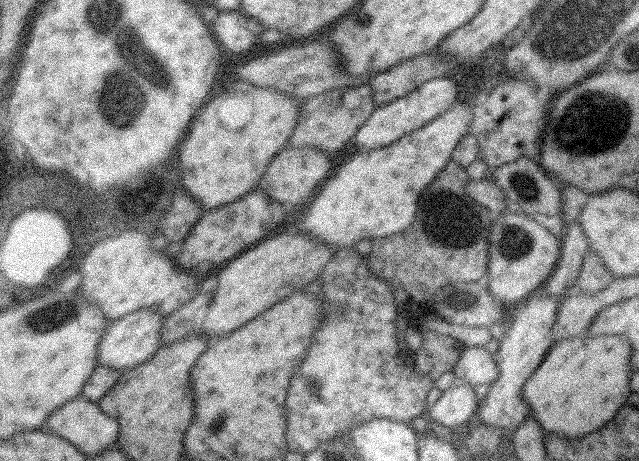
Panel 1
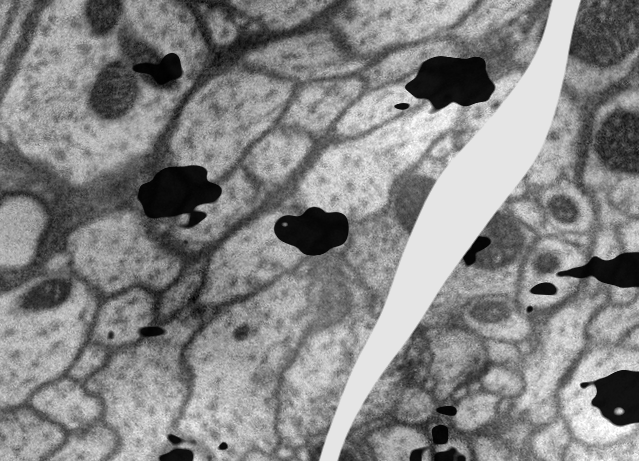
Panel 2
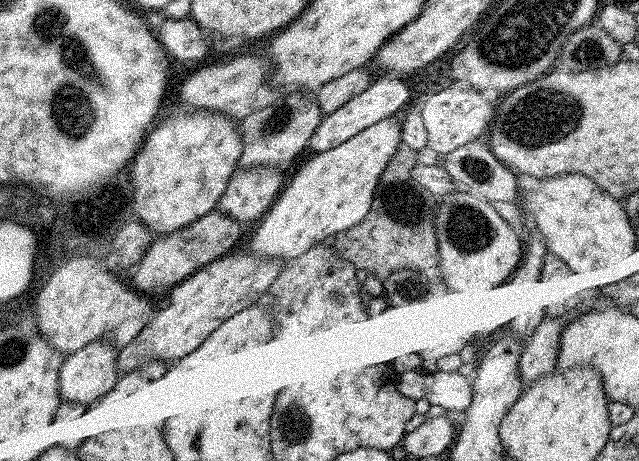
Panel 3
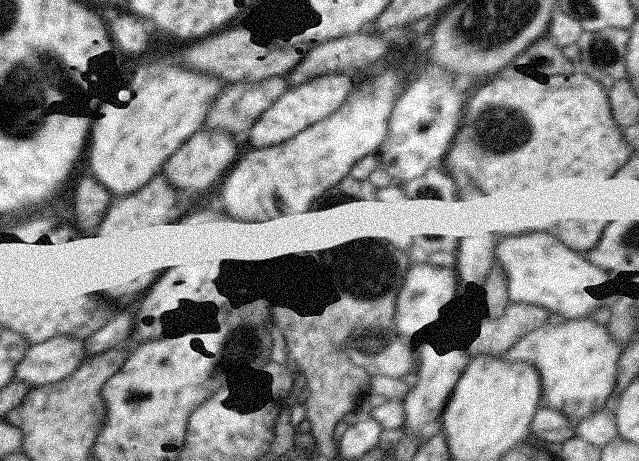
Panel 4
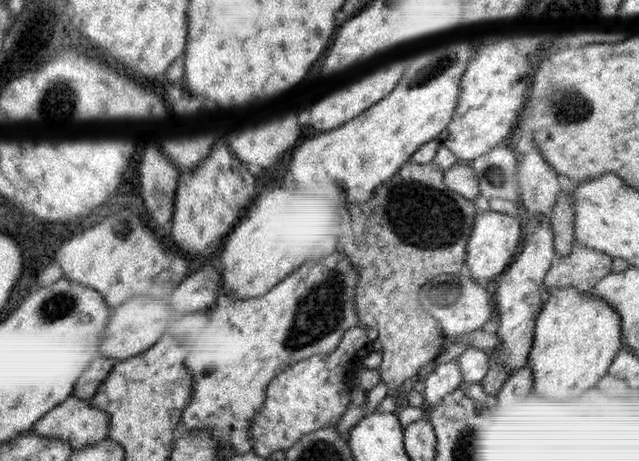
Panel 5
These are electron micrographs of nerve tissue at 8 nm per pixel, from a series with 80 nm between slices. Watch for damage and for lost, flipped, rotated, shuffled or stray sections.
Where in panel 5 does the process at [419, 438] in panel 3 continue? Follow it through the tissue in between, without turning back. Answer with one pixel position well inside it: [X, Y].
[444, 380]

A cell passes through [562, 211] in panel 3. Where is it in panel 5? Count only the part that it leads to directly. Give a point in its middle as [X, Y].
[609, 218]

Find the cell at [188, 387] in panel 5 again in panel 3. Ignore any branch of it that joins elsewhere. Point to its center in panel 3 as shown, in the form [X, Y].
[129, 452]

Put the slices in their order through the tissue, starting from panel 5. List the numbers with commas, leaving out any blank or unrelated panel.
5, 4, 2, 1, 3

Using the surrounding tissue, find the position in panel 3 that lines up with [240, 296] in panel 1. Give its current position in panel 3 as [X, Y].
[204, 306]

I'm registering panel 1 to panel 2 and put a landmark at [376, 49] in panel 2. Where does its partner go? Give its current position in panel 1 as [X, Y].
[388, 56]

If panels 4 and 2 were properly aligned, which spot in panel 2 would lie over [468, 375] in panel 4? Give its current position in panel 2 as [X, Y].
[596, 347]

